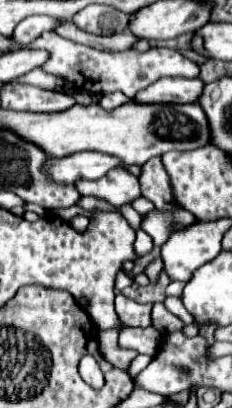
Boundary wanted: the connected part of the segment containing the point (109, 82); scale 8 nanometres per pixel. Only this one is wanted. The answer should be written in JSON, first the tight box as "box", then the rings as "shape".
{"box":[22,32,200,98],"shape":[[[44,32],[34,40],[34,44],[22,44],[22,48],[42,48],[50,52],[42,70],[56,78],[62,78],[68,84],[78,86],[78,90],[90,94],[106,94],[106,92],[124,92],[128,98],[134,98],[138,90],[144,90],[152,82],[162,76],[180,76],[180,78],[196,78],[200,68],[186,56],[170,48],[150,48],[146,52],[126,50],[126,52],[102,52],[84,44],[76,44],[72,40],[60,38],[54,32]]]}

